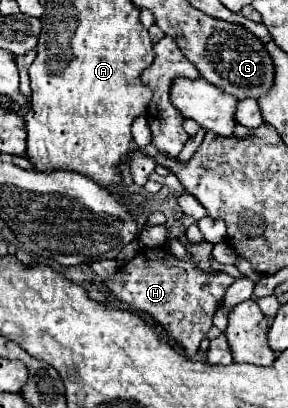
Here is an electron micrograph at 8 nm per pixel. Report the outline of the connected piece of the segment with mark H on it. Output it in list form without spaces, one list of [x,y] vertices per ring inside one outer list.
[[[185,234],[179,236],[179,240],[187,246],[189,252],[195,254],[199,268],[193,268],[193,264],[189,262],[183,262],[183,266],[169,266],[165,258],[149,260],[147,254],[139,254],[131,262],[123,264],[119,272],[111,280],[107,280],[107,286],[123,304],[151,316],[153,322],[159,324],[159,328],[187,352],[187,356],[195,356],[199,350],[199,342],[213,326],[211,318],[219,308],[227,286],[233,282],[233,276],[225,272],[217,272],[215,276],[215,270],[209,266],[209,256],[213,250],[211,242],[189,244]]]

